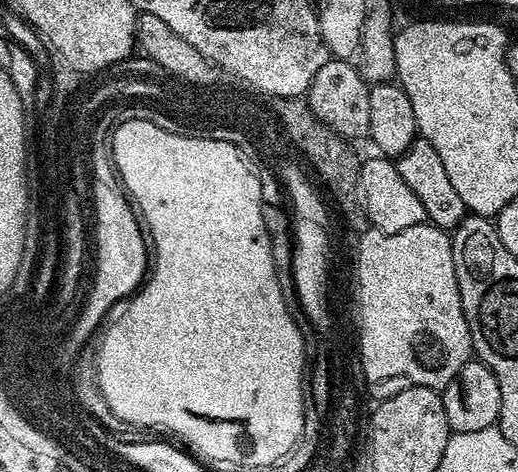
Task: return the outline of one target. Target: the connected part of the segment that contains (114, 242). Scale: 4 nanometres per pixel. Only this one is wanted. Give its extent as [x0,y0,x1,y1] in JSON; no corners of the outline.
[77,192,148,325]

